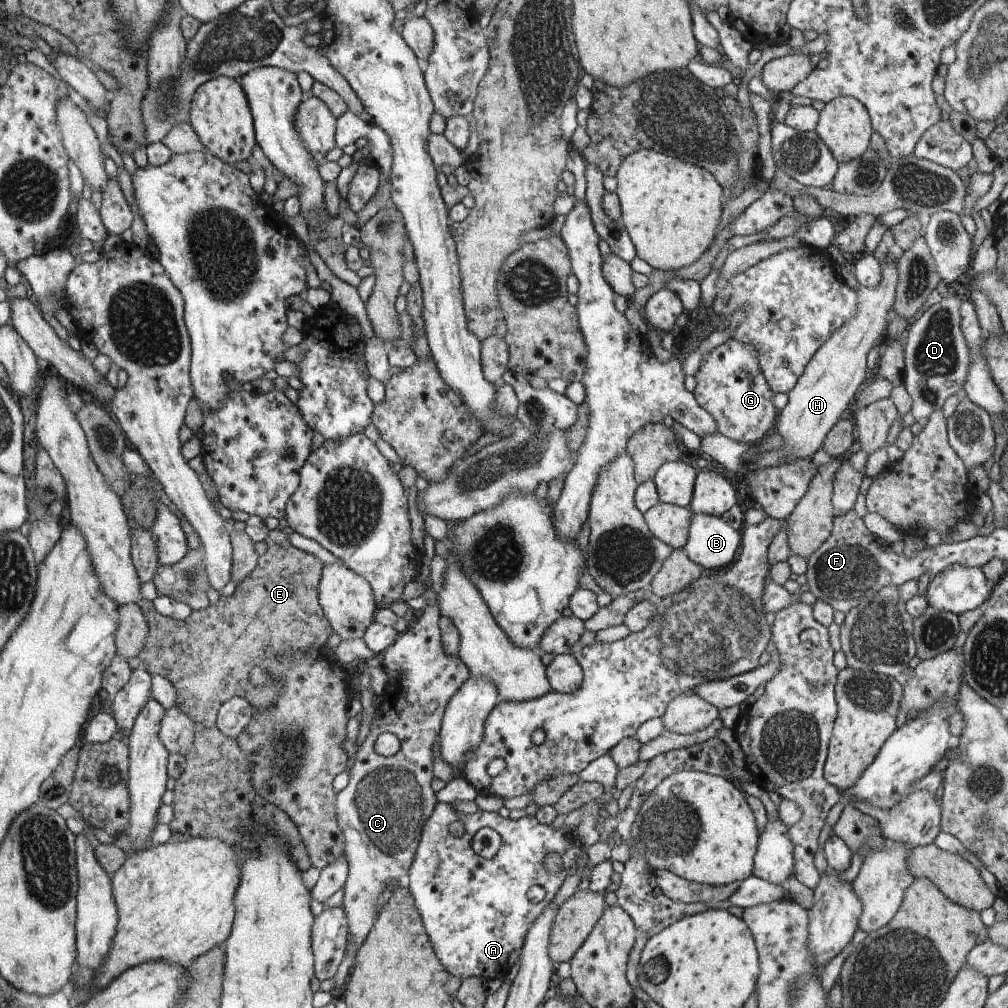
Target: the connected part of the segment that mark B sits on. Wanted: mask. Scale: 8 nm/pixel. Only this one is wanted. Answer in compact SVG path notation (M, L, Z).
M694 513L689 539L683 550L694 563L702 566L705 572L710 572L729 566L736 558L740 546L741 532L734 531L722 517Z

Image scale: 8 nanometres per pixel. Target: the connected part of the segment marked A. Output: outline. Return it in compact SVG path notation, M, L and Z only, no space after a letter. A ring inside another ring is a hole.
M439 802L421 834L420 849L413 859L413 865L410 866L405 887L413 896L430 943L433 944L433 950L446 970L461 980L480 977L486 982L506 977L521 957L529 929L548 902L555 898L565 878L570 875L570 870L577 866L576 855L579 852L580 845L577 845L563 829L555 830L552 825L542 825L534 816L527 815L514 821L502 818L498 813L481 810L475 814L464 814L450 804ZM459 820L464 822L466 833L456 838L449 832L448 826ZM483 827L493 829L501 837L500 849L492 859L481 858L471 848L473 837ZM551 853L560 856L560 871L549 872L545 868L546 856ZM532 886L540 886L546 891L545 898L540 902L532 902L528 898L528 890Z

